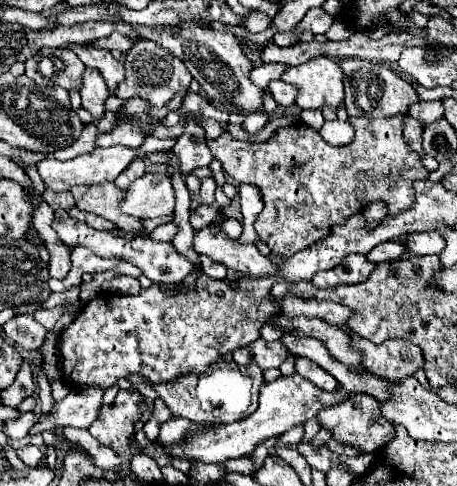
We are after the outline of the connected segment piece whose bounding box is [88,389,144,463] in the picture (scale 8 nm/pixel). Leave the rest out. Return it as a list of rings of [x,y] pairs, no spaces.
[[[120,389],[112,405],[102,405],[98,419],[90,425],[90,433],[106,447],[114,449],[124,463],[132,459],[132,449],[130,445],[130,435],[134,433],[134,421],[142,417],[140,403],[144,397],[136,391],[130,389]]]

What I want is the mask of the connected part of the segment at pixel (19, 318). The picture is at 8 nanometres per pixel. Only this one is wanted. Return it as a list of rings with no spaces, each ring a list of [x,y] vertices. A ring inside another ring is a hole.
[[[16,315],[2,329],[8,341],[28,351],[40,349],[46,339],[46,329],[32,315]]]

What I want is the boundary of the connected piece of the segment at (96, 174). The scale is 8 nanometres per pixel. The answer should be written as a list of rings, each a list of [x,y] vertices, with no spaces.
[[[114,145],[114,147],[108,147],[108,149],[94,149],[88,155],[78,155],[78,157],[68,159],[68,161],[58,161],[54,157],[42,159],[38,163],[38,171],[40,171],[40,175],[42,175],[42,179],[44,179],[44,183],[48,187],[52,187],[56,191],[66,191],[66,189],[72,189],[76,185],[96,185],[96,183],[104,183],[104,181],[114,181],[136,159],[148,159],[148,161],[152,161],[156,165],[166,165],[170,155],[166,151],[144,153],[144,151],[138,151],[138,149]]]

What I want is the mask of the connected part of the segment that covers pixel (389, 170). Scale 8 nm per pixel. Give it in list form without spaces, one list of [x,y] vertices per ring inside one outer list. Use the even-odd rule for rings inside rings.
[[[396,115],[388,119],[354,117],[350,119],[350,123],[356,127],[356,141],[344,147],[328,145],[318,131],[314,131],[302,121],[294,121],[288,127],[280,127],[264,143],[238,141],[230,133],[222,133],[218,139],[206,139],[206,143],[212,155],[224,165],[224,173],[228,173],[238,183],[250,183],[260,189],[264,209],[260,211],[254,229],[258,237],[270,247],[272,255],[288,259],[294,253],[318,243],[322,237],[328,237],[334,225],[342,225],[346,217],[364,211],[372,201],[386,203],[388,215],[398,215],[402,213],[402,209],[410,209],[410,205],[414,203],[412,183],[418,179],[426,179],[430,171],[422,165],[420,155],[412,151],[408,141],[404,139],[404,119],[406,115]],[[296,159],[302,159],[302,169],[294,169]]]

